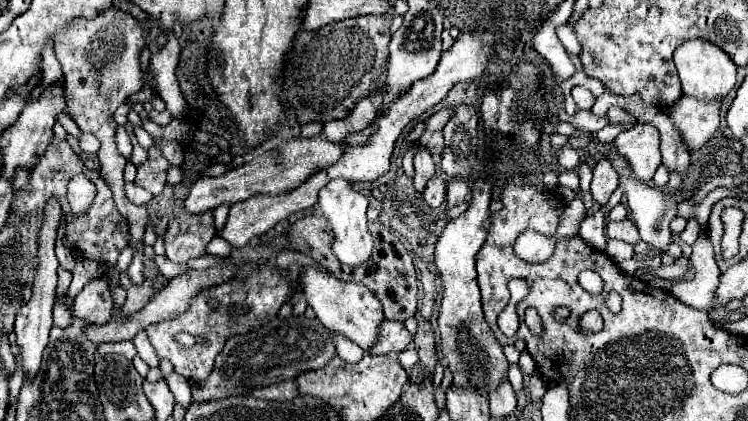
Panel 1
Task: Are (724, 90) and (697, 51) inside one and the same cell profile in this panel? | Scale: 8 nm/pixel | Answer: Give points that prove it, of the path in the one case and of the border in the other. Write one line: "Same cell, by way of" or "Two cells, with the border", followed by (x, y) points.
Same cell, by way of (717, 69)

